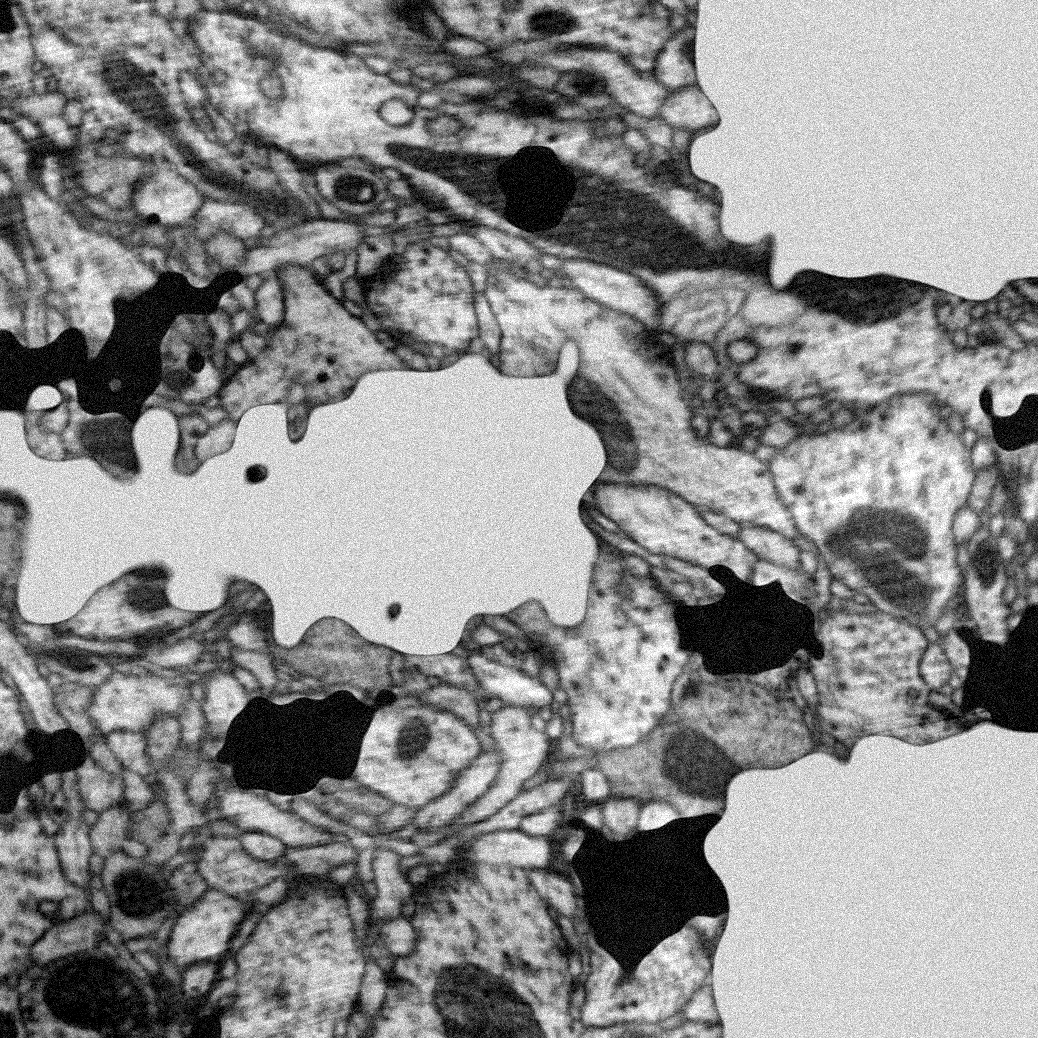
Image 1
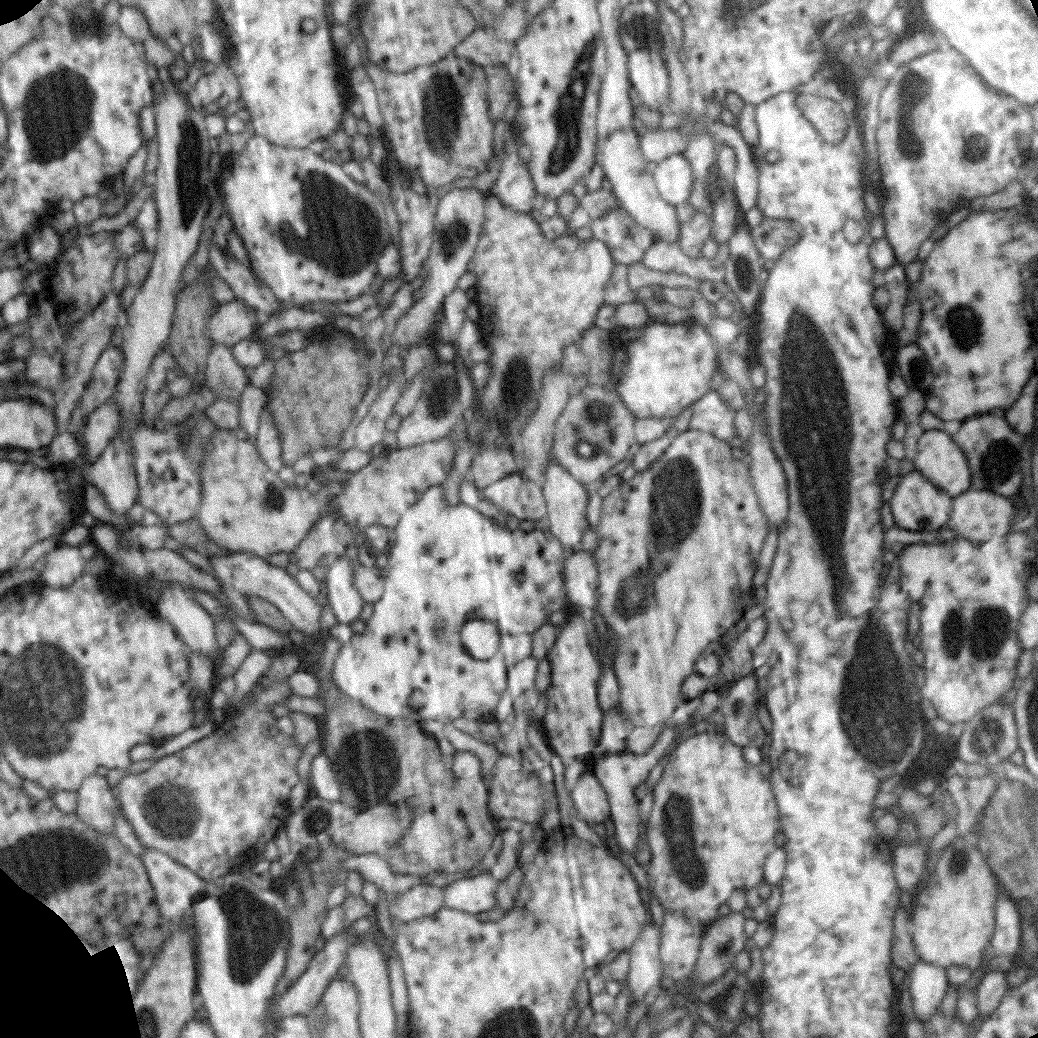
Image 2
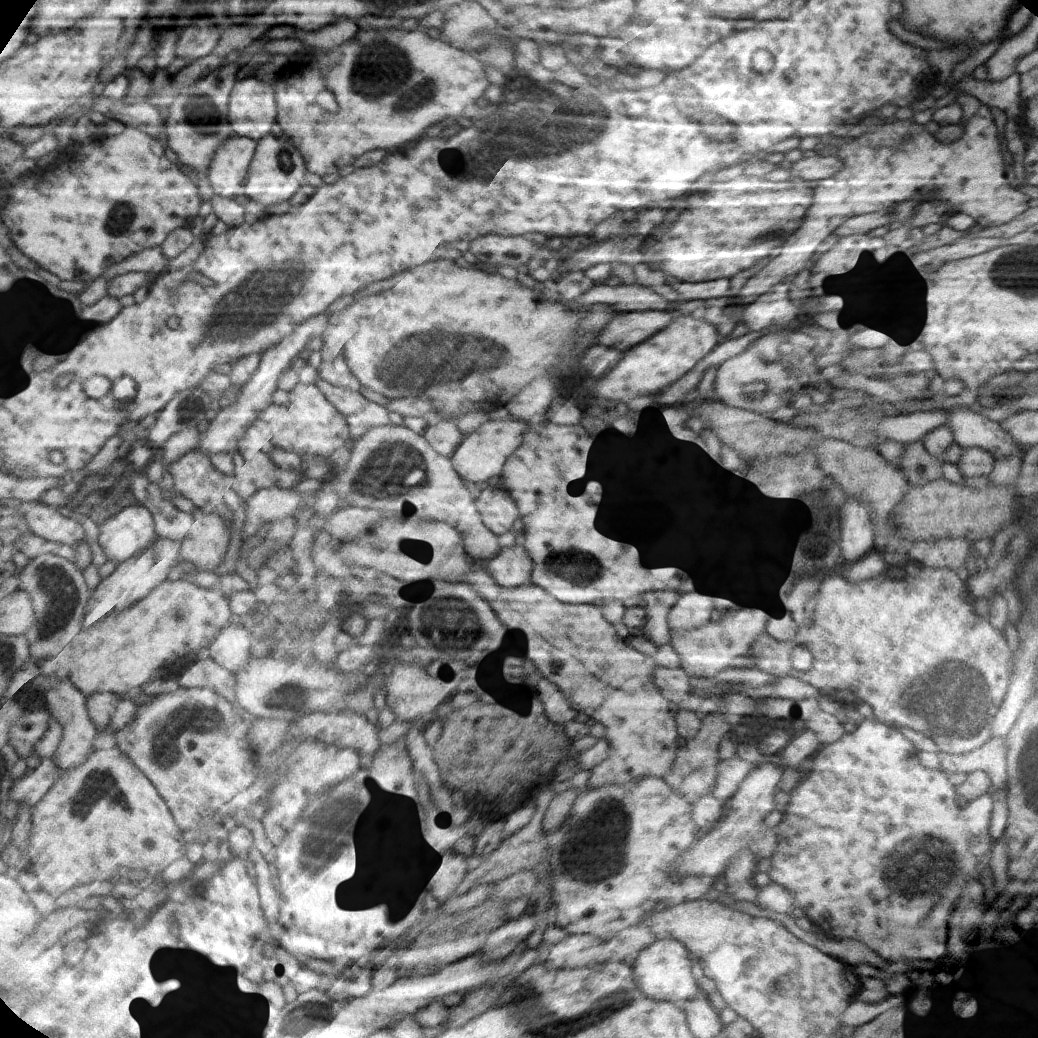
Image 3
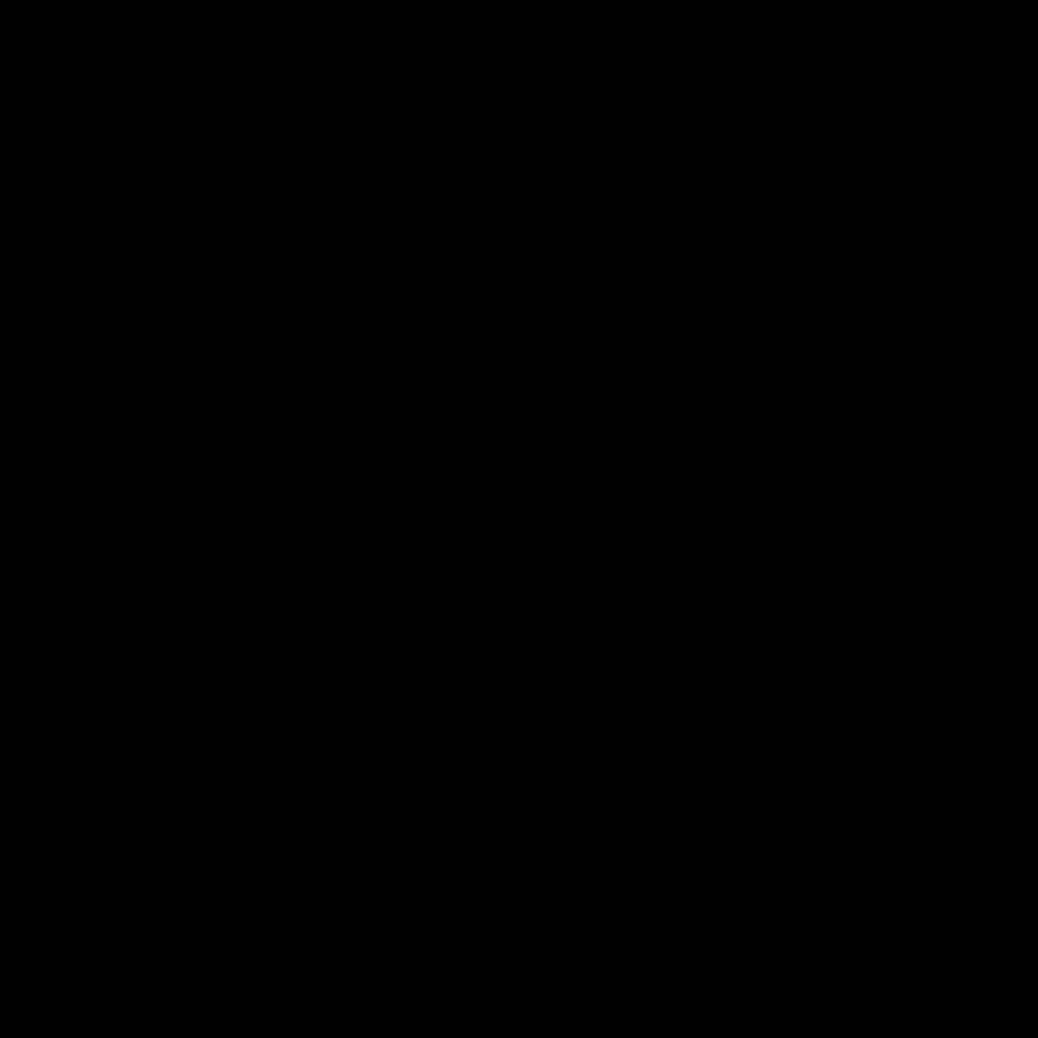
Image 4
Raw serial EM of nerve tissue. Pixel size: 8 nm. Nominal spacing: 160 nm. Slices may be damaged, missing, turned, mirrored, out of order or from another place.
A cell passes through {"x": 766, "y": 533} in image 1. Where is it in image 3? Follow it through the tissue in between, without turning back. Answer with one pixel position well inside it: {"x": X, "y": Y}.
{"x": 628, "y": 330}

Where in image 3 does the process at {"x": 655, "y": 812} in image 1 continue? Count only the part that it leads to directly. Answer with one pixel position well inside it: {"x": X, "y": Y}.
{"x": 858, "y": 534}

